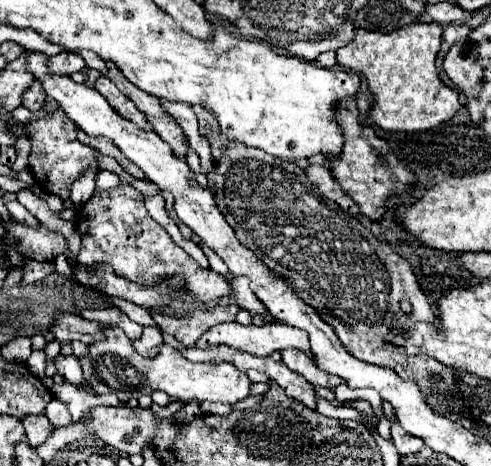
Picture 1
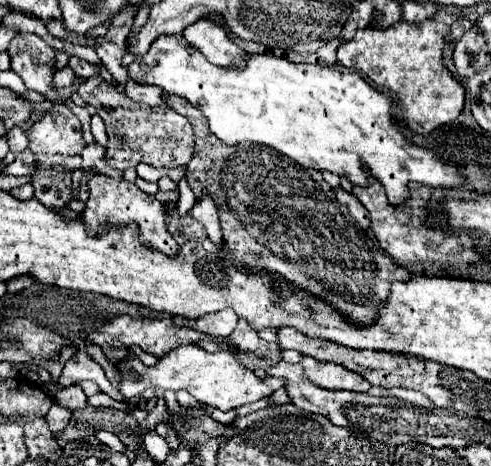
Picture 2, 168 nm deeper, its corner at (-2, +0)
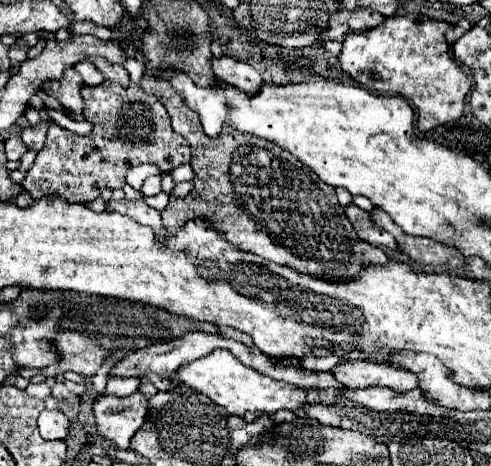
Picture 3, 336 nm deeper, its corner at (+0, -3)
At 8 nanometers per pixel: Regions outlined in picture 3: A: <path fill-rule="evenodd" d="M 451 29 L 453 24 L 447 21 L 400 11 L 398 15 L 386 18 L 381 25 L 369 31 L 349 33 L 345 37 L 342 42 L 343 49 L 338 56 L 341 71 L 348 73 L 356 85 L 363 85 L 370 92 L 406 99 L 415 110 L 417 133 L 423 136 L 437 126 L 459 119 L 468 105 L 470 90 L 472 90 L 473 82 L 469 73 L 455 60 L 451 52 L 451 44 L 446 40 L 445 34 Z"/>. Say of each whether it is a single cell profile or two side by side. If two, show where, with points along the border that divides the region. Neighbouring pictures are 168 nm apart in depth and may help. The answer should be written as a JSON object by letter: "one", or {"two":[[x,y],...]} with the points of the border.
{"A":"one"}

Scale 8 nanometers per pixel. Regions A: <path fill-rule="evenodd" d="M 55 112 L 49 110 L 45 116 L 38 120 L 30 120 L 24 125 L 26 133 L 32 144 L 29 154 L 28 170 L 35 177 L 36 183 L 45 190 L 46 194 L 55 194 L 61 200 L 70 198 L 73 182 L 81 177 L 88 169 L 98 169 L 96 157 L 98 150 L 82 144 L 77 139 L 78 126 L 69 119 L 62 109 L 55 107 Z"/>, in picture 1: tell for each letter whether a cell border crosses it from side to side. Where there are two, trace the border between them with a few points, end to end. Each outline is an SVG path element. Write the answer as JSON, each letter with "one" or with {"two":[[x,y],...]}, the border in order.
{"A":"one"}

